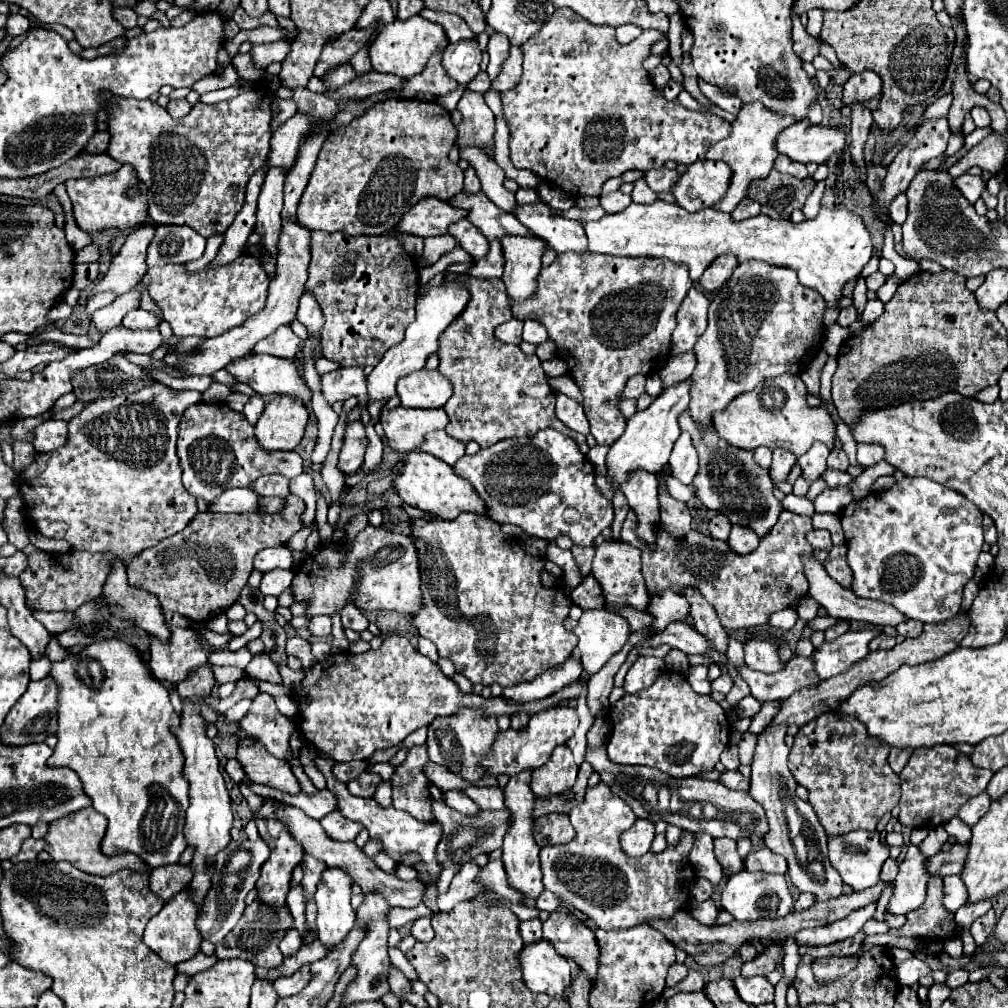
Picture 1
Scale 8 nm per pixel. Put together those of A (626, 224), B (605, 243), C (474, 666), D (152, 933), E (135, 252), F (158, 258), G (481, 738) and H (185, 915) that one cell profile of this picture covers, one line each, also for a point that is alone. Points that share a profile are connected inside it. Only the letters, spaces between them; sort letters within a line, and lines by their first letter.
A B
C
D H
E
F
G

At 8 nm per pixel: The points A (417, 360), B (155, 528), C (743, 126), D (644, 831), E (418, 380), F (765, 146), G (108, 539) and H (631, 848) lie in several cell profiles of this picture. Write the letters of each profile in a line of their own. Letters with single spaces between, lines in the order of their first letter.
A
B G
C F
D H
E

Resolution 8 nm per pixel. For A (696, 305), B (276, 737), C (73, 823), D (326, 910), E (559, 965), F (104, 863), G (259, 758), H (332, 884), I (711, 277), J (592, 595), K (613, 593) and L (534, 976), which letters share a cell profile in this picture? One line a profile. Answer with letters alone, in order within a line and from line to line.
A
B
C F
D H
E L
G
I
J
K

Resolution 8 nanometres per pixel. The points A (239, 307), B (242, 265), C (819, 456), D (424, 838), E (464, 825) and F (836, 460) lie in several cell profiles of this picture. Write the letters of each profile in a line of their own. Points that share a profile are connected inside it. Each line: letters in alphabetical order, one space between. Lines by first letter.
A B
C
D
E
F

